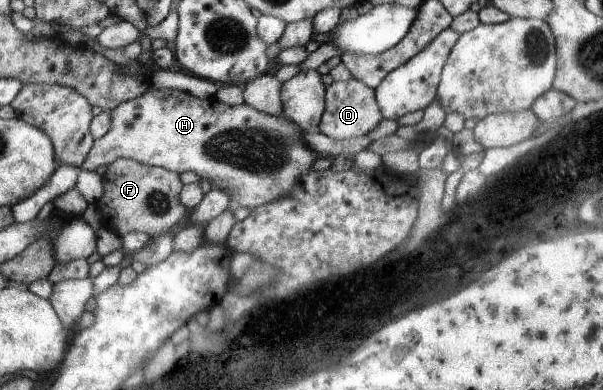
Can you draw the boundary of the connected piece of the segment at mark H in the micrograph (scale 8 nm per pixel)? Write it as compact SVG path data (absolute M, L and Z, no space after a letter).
M150 87L139 97L120 103L109 112L111 127L103 137L94 141L79 169L93 171L99 165L108 166L117 158L131 158L148 166L157 166L172 172L193 171L200 179L207 179L218 190L226 192L232 205L247 209L265 205L288 196L301 182L302 175L313 170L313 162L325 154L314 152L303 141L296 123L281 116L269 115L243 103L236 106L217 101L213 96L199 99L190 92L171 88Z

